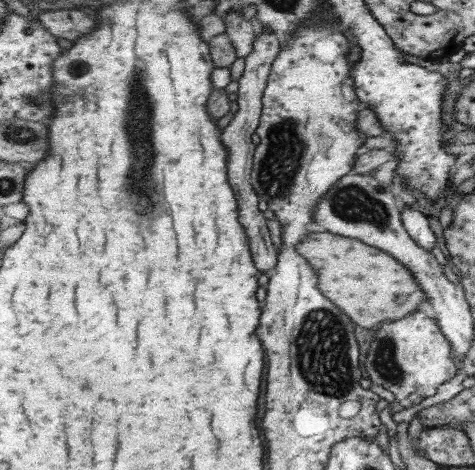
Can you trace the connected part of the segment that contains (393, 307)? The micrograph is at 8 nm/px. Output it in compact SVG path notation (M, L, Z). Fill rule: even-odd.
M328 231L311 233L298 250L318 271L319 288L342 310L352 316L352 322L364 328L378 328L382 322L400 320L426 302L426 293L416 278L388 252L380 252L360 240L332 234Z

